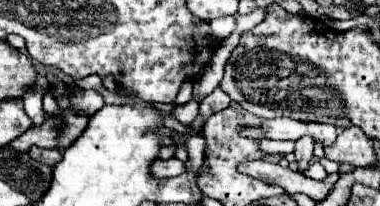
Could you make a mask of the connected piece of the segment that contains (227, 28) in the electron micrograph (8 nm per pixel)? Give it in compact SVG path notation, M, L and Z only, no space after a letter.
M221 16L221 18L213 19L209 22L209 28L211 28L211 36L221 40L233 32L235 16Z

